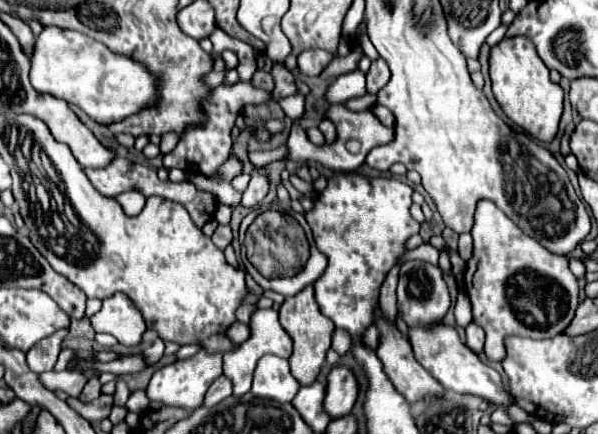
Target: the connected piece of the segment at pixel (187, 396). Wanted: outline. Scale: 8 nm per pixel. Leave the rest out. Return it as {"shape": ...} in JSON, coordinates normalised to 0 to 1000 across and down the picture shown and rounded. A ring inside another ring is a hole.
{"shape":[[[338,804],[324,823],[301,827],[288,841],[264,850],[251,873],[244,910],[247,910],[251,924],[271,924],[274,933],[284,933],[284,938],[328,942],[328,938],[338,933],[341,906],[348,901],[355,878],[368,864],[371,864],[371,813],[348,813],[348,809]]]}

